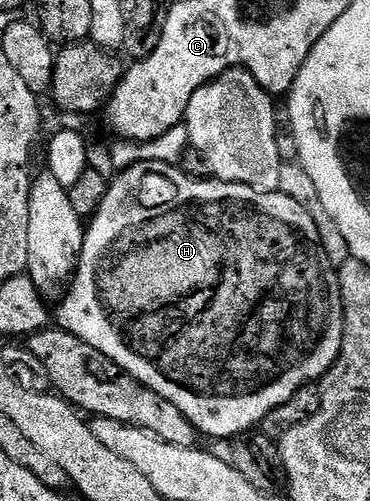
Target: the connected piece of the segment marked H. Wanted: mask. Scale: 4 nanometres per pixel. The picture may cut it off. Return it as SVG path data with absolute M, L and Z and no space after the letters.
M141 161L119 171L114 177L109 181L104 202L100 202L85 225L86 237L78 255L78 267L68 284L70 293L61 297L62 309L58 312L57 323L63 332L70 332L88 342L88 346L112 358L112 362L116 362L116 366L123 368L132 378L156 390L160 398L168 398L168 402L177 406L180 414L184 414L184 418L188 418L188 422L192 422L203 437L241 436L243 432L261 425L262 419L276 410L276 406L288 402L296 390L305 384L321 381L342 349L344 310L338 269L328 254L324 254L316 222L312 222L312 214L308 214L300 202L279 191L257 192L243 184L229 184L213 178L195 179L180 167L164 161Z

